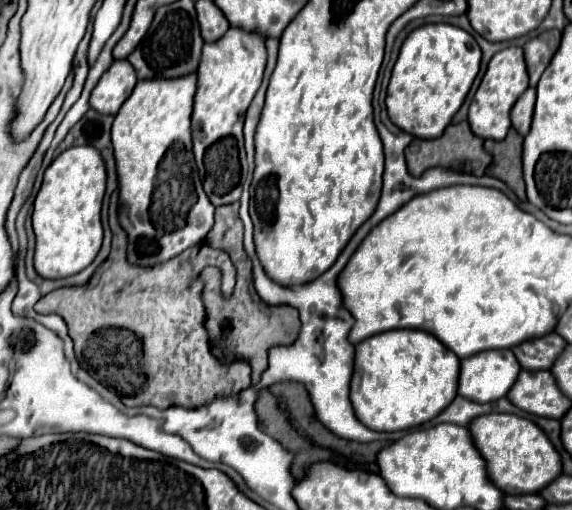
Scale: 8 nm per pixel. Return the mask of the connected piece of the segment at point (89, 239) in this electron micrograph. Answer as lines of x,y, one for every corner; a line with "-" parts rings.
91,145
63,151
45,171
41,189
35,197
33,229
37,235
35,269
47,279
61,279
83,271
101,249
103,225
101,205
107,189
105,161

